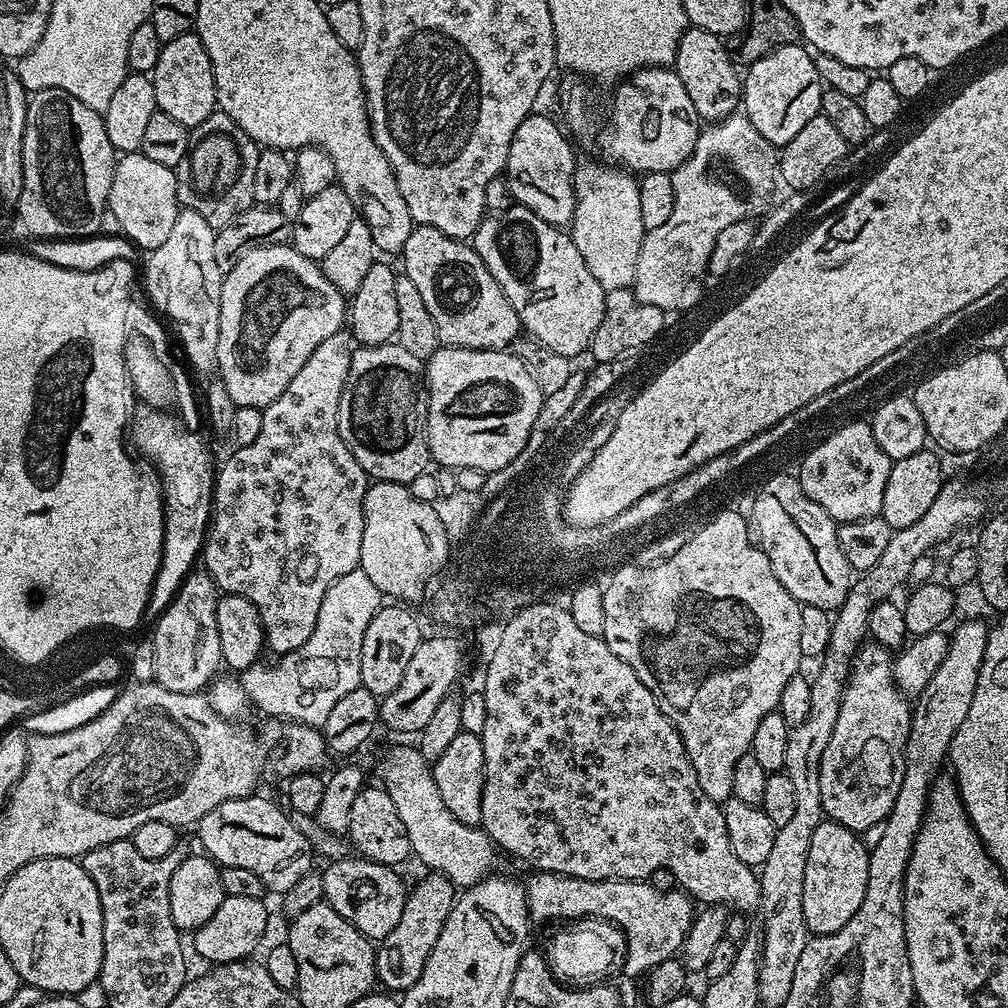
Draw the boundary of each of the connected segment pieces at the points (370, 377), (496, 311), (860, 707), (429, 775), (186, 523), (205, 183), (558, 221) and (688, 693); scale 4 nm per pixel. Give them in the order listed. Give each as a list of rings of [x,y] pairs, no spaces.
[[[398,342],[379,344],[369,348],[357,347],[350,358],[350,374],[346,374],[346,386],[342,390],[342,402],[338,406],[338,430],[342,434],[342,442],[346,442],[350,454],[354,454],[354,458],[358,458],[358,466],[362,466],[362,470],[373,481],[385,480],[395,484],[409,484],[414,478],[418,478],[418,474],[429,471],[428,393],[426,391],[426,372],[422,367],[421,360],[414,358],[414,354],[410,354],[410,350],[406,350]]]
[[[430,226],[413,227],[410,238],[406,238],[406,246],[402,253],[404,259],[403,275],[414,282],[414,287],[421,292],[422,299],[426,302],[426,310],[434,318],[438,326],[438,334],[445,345],[454,348],[499,348],[507,349],[517,336],[521,335],[522,325],[514,306],[502,294],[498,282],[486,270],[480,255],[471,243],[463,240],[455,240],[442,230],[434,230]]]
[[[874,642],[863,645],[849,672],[834,732],[819,767],[822,806],[827,819],[857,834],[875,829],[887,819],[904,777],[911,709],[909,699],[893,682],[889,653]]]
[[[400,744],[397,748],[390,749],[380,764],[380,780],[384,792],[390,794],[390,802],[394,802],[398,810],[398,818],[402,818],[402,826],[406,826],[406,838],[410,838],[412,847],[411,855],[417,856],[425,864],[425,869],[439,872],[460,890],[473,888],[479,880],[483,880],[495,869],[492,867],[495,866],[498,855],[496,845],[483,828],[458,822],[458,818],[454,818],[454,814],[446,810],[446,802],[442,802],[442,794],[438,794],[438,784],[434,782],[432,764],[422,758],[419,747],[407,748],[406,745]]]
[[[140,406],[130,420],[130,436],[136,439],[136,448],[149,460],[164,493],[164,541],[162,558],[152,597],[144,611],[144,620],[155,622],[170,606],[176,592],[201,555],[204,538],[214,511],[214,464],[199,431],[192,431],[171,411]]]
[[[215,111],[188,138],[189,154],[174,171],[176,197],[183,207],[194,210],[219,230],[254,204],[254,170],[261,149],[225,112]]]
[[[533,114],[514,130],[506,169],[508,189],[519,207],[534,210],[542,222],[550,222],[555,228],[571,225],[576,205],[574,178],[577,167],[578,159],[572,153],[571,142],[550,117]]]
[[[742,514],[720,516],[711,528],[701,532],[700,536],[675,556],[671,563],[666,563],[660,568],[652,568],[651,571],[643,571],[639,566],[626,570],[617,567],[616,573],[609,578],[608,584],[603,585],[606,626],[602,639],[608,643],[610,650],[614,650],[614,654],[618,654],[618,658],[622,658],[622,662],[626,662],[626,666],[634,670],[634,674],[638,674],[642,686],[646,686],[646,690],[654,694],[662,714],[670,718],[670,722],[682,738],[684,749],[690,758],[690,766],[694,766],[694,774],[698,774],[698,786],[702,786],[706,798],[719,805],[723,805],[725,800],[733,799],[734,762],[738,762],[738,758],[742,758],[742,754],[746,754],[751,749],[758,722],[762,722],[766,714],[779,709],[782,689],[790,678],[798,675],[802,663],[802,614],[800,613],[802,606],[792,597],[790,590],[786,590],[786,586],[778,582],[778,578],[772,573],[770,558],[766,558],[764,549],[757,546],[753,537],[744,531],[741,516]]]

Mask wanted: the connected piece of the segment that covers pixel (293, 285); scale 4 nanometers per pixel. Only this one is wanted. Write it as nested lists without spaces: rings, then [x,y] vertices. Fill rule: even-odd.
[[[288,242],[250,250],[234,270],[224,273],[216,363],[219,379],[223,380],[237,408],[254,406],[263,410],[290,386],[294,374],[298,374],[306,358],[318,350],[319,344],[326,342],[330,334],[341,331],[345,324],[345,295],[330,283],[317,261],[298,254]]]

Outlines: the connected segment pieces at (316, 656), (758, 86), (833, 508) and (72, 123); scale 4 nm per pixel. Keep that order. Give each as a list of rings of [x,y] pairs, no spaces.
[[[360,567],[350,570],[350,574],[342,574],[342,578],[326,590],[322,610],[318,610],[318,622],[314,622],[314,634],[310,634],[302,646],[279,657],[273,668],[263,668],[263,663],[257,662],[239,673],[247,703],[253,709],[261,708],[268,716],[276,716],[272,718],[320,728],[335,704],[350,694],[350,690],[361,687],[362,637],[366,626],[370,626],[370,618],[374,618],[381,607],[378,586],[366,578]]]
[[[799,43],[787,44],[766,58],[747,65],[742,76],[742,112],[748,116],[760,137],[774,146],[783,146],[810,122],[810,118],[821,115],[820,97],[822,85],[816,69],[813,53]]]
[[[862,420],[856,427],[844,429],[844,432],[840,432],[838,436],[822,445],[820,451],[813,452],[812,456],[808,457],[803,466],[803,475],[799,478],[802,490],[806,490],[806,498],[814,498],[814,502],[818,502],[818,506],[822,506],[822,510],[826,510],[826,514],[830,514],[830,518],[835,520],[837,525],[879,516],[882,510],[882,498],[886,494],[886,478],[890,478],[894,462],[886,454],[886,450],[878,446],[871,423]]]
[[[47,88],[31,93],[28,97],[26,126],[22,138],[22,194],[19,203],[24,215],[24,223],[32,229],[32,232],[42,233],[44,238],[87,238],[97,235],[100,232],[100,224],[105,220],[108,212],[108,195],[110,186],[114,182],[117,159],[118,153],[114,146],[110,146],[110,137],[106,135],[106,126],[101,113],[90,110],[90,106],[86,106],[86,102],[78,102],[78,98],[74,98],[74,94],[66,94],[66,90]]]

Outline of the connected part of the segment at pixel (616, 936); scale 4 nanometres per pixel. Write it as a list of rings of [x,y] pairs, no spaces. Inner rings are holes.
[[[581,917],[579,920],[553,925],[544,936],[542,955],[551,974],[565,986],[591,987],[623,969],[628,952],[625,934],[615,924],[599,917]]]

